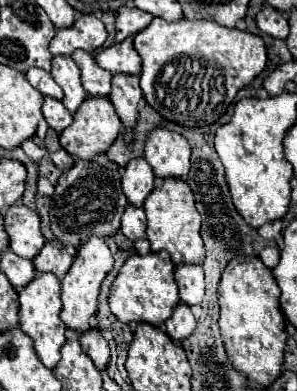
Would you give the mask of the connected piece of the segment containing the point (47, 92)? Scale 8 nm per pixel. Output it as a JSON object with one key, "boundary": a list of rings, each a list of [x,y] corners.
{"boundary":[[[34,66],[34,68],[30,68],[30,70],[26,72],[26,76],[28,76],[28,82],[30,82],[34,88],[38,88],[44,96],[52,96],[52,98],[56,98],[56,100],[62,98],[62,88],[54,82],[54,78],[52,78],[50,72],[40,70],[40,68]]]}

